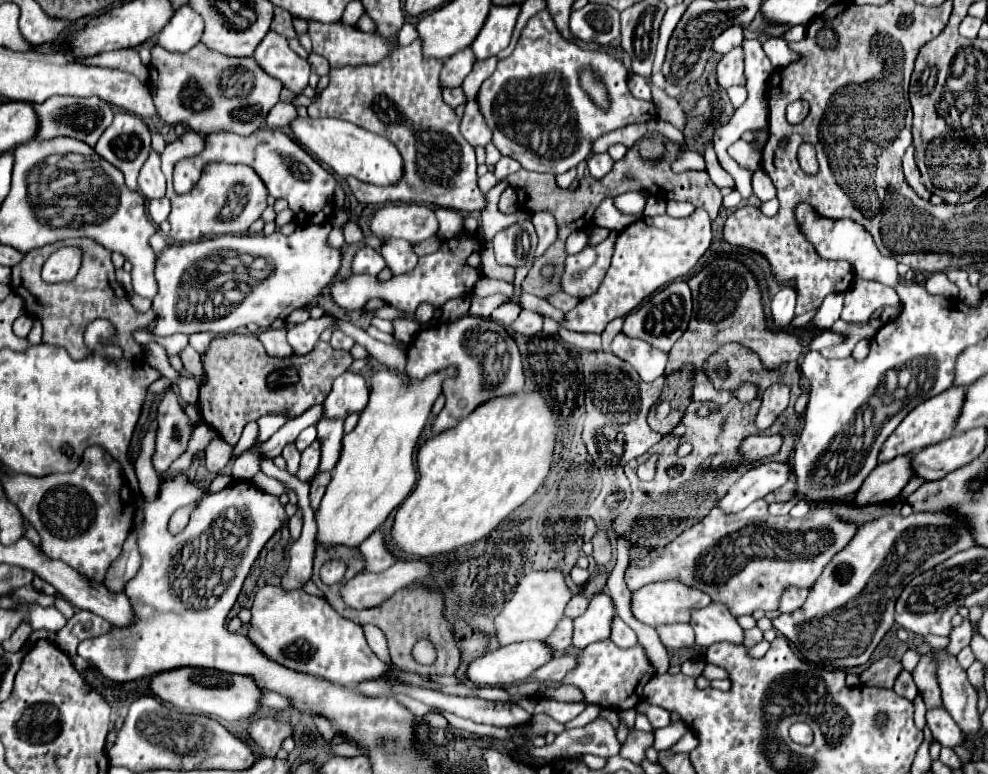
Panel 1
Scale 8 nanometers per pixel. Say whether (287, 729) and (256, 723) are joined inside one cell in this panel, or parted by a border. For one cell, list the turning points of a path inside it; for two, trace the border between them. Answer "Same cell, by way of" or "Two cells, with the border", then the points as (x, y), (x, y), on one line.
Same cell, by way of (269, 736)

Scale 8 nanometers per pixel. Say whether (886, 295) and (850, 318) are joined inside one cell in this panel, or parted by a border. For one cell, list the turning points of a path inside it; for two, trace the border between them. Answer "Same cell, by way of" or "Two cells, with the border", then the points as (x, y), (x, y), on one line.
Same cell, by way of (868, 308)

